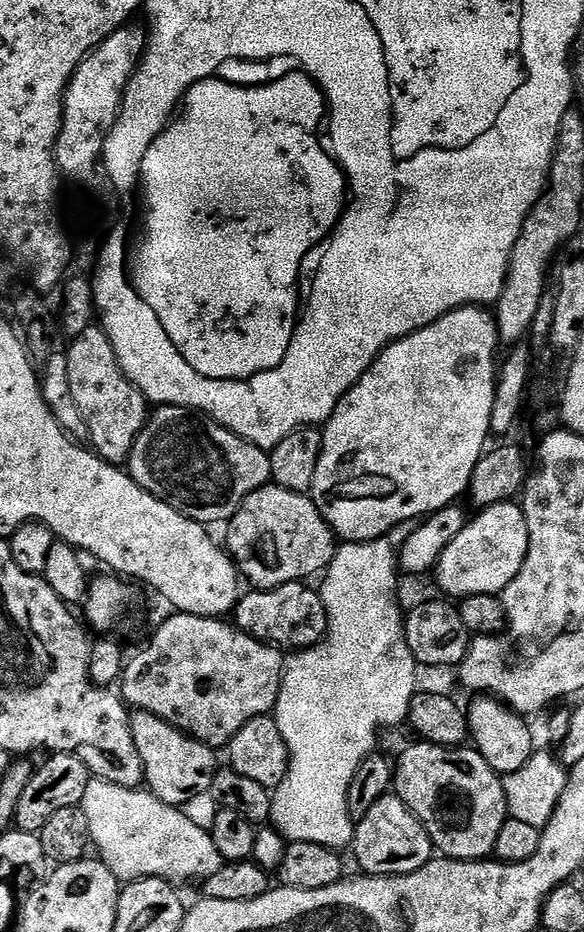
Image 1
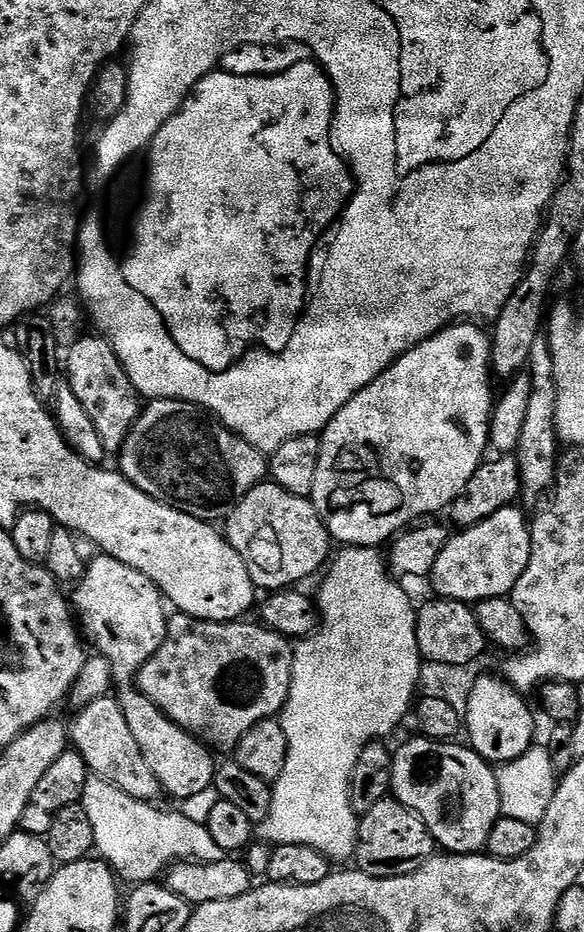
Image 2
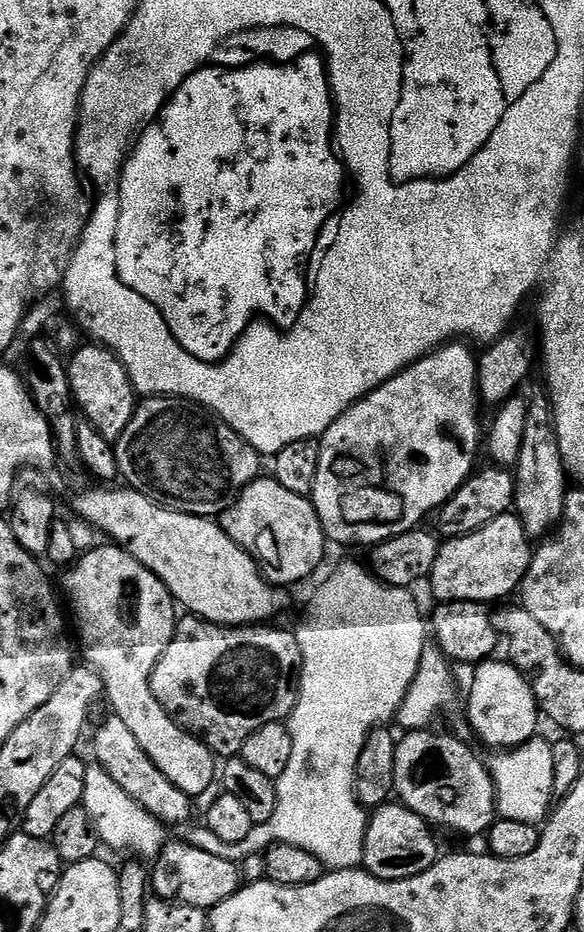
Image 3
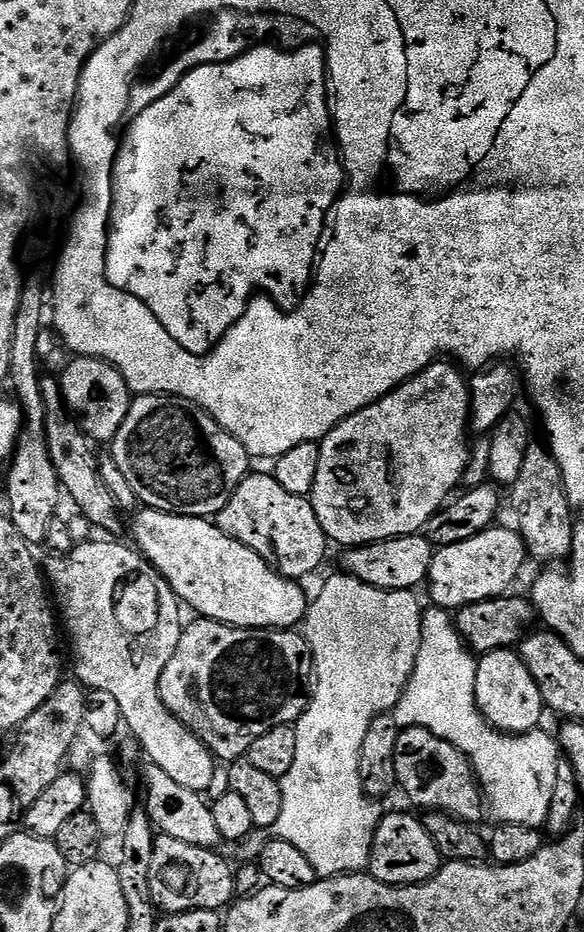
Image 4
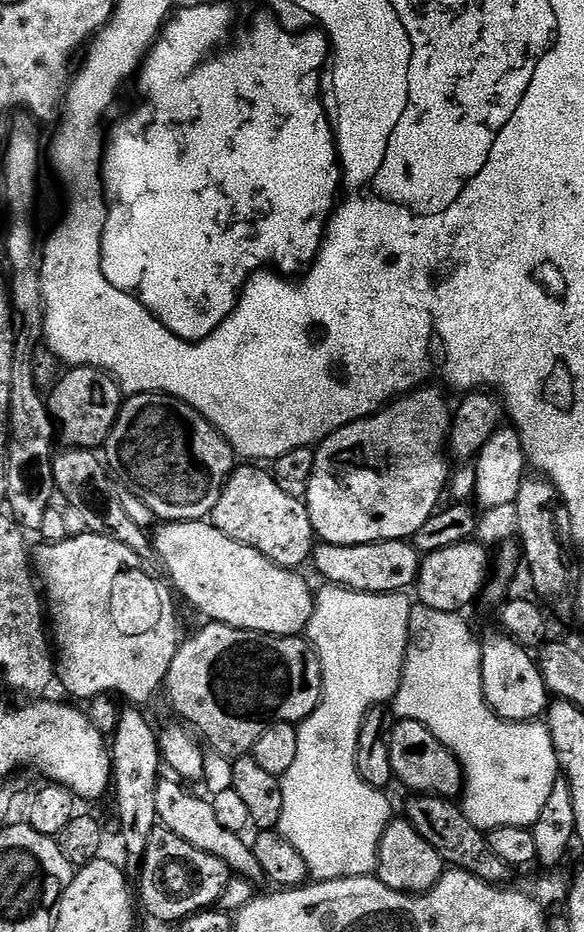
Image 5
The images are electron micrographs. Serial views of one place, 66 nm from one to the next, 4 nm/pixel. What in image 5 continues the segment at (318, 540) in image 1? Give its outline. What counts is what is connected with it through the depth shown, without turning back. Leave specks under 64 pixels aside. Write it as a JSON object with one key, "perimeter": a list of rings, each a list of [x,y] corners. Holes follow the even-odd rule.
{"perimeter":[[[244,462],[232,469],[232,474],[225,482],[222,494],[214,506],[210,522],[218,530],[222,530],[226,538],[234,538],[234,542],[242,542],[258,550],[280,568],[299,569],[299,564],[307,565],[311,561],[314,545],[318,540],[316,531],[312,529],[307,503],[299,496],[286,494],[286,490],[282,490],[282,486],[274,482],[271,471],[264,469],[263,472],[260,468],[263,467]]]}

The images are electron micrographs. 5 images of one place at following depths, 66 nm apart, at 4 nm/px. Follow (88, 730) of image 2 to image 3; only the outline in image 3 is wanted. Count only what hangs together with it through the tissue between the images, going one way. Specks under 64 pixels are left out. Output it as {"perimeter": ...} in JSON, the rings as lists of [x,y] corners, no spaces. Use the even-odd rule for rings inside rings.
{"perimeter":[[[115,714],[109,715],[109,720],[96,732],[92,740],[92,748],[96,751],[95,763],[104,768],[110,776],[134,800],[150,813],[154,818],[161,821],[165,826],[171,824],[184,824],[192,816],[193,801],[166,774],[162,774],[150,762],[146,750],[138,746],[138,738],[130,734],[126,722],[122,722]]]}

